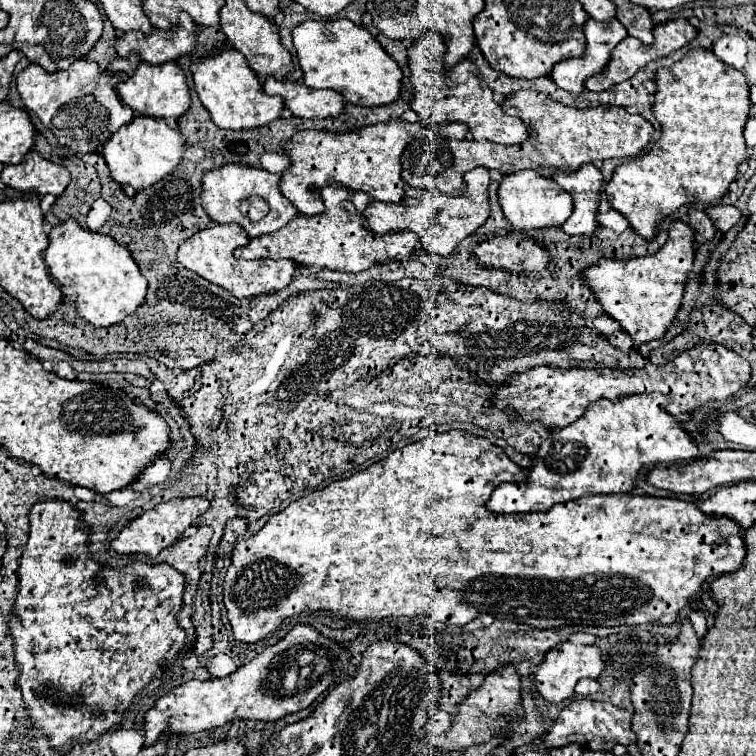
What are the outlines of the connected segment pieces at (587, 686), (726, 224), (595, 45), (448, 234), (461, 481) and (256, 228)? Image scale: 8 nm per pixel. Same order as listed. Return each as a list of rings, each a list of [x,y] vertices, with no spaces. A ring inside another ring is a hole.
[[[581,680],[575,686],[575,696],[577,698],[591,698],[599,692],[599,682],[597,680]]]
[[[717,204],[717,206],[709,206],[707,210],[707,216],[713,220],[715,228],[719,232],[727,232],[729,228],[733,228],[739,218],[741,218],[741,212],[735,208],[735,206],[723,206],[723,204]]]
[[[589,18],[585,22],[585,26],[583,26],[583,32],[585,32],[585,52],[581,56],[577,56],[577,58],[569,58],[569,60],[557,62],[557,66],[553,66],[553,70],[549,74],[559,88],[563,88],[567,92],[573,92],[573,94],[581,94],[583,92],[583,88],[585,88],[583,82],[587,78],[591,78],[591,76],[595,76],[597,72],[601,72],[607,66],[609,52],[627,36],[627,30],[615,18],[609,20],[609,22],[597,22],[597,20]]]
[[[473,168],[463,176],[463,180],[467,184],[467,190],[461,196],[447,196],[439,190],[413,188],[413,186],[405,184],[405,194],[408,198],[418,200],[415,201],[416,206],[371,202],[363,214],[363,224],[375,234],[411,230],[419,236],[419,242],[425,250],[439,254],[439,256],[449,256],[455,250],[455,246],[459,246],[461,240],[465,240],[469,234],[473,234],[489,218],[489,202],[487,202],[489,170]]]
[[[449,430],[445,434],[431,434],[415,444],[409,444],[401,450],[395,450],[385,460],[371,464],[367,470],[353,474],[347,480],[333,482],[325,490],[303,496],[301,500],[289,504],[285,510],[273,514],[269,522],[251,538],[237,542],[231,554],[231,566],[225,574],[223,584],[223,602],[227,608],[227,618],[233,628],[233,636],[239,642],[255,644],[273,632],[285,618],[291,618],[301,612],[329,610],[335,618],[345,620],[363,620],[363,618],[387,618],[387,616],[433,616],[439,622],[463,626],[479,614],[491,614],[499,620],[521,622],[533,628],[561,628],[561,626],[633,626],[633,624],[673,624],[681,608],[691,602],[695,606],[697,596],[703,592],[703,586],[713,580],[717,574],[733,572],[743,564],[745,544],[741,538],[741,528],[729,518],[711,518],[705,516],[693,502],[657,498],[657,496],[631,496],[631,494],[597,494],[585,496],[566,503],[558,503],[553,510],[541,514],[491,514],[483,506],[483,496],[504,482],[525,482],[527,476],[523,470],[507,458],[507,454],[493,446],[487,438],[473,436],[465,430]]]
[[[225,164],[225,166],[219,166],[215,170],[209,170],[205,172],[203,180],[201,180],[201,204],[205,208],[205,212],[209,214],[209,218],[213,222],[219,222],[219,224],[227,224],[227,222],[235,222],[239,224],[249,238],[255,238],[255,236],[261,236],[261,234],[269,234],[269,232],[275,232],[279,230],[281,226],[289,224],[293,220],[293,216],[297,216],[297,208],[279,192],[279,180],[281,176],[279,174],[273,174],[273,172],[267,172],[267,170],[261,170],[261,168],[251,168],[251,166],[237,166],[237,164]],[[247,194],[259,194],[267,200],[269,204],[269,214],[259,220],[259,222],[251,222],[249,218],[245,218],[239,210],[237,210],[237,204],[247,196]]]

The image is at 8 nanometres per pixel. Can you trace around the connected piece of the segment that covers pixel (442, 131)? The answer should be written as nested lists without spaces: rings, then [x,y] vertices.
[[[453,122],[453,124],[441,124],[437,126],[439,136],[443,138],[453,138],[453,140],[463,140],[467,134],[467,126],[461,122]]]

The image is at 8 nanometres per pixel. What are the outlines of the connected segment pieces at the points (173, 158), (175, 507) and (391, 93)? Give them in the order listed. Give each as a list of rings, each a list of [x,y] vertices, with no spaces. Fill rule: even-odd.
[[[137,116],[129,126],[121,126],[109,142],[105,142],[101,154],[111,170],[111,178],[119,184],[131,184],[135,190],[153,186],[169,172],[173,172],[181,160],[185,150],[185,136],[167,124],[167,120],[151,118],[151,116]]]
[[[177,498],[163,504],[157,504],[153,510],[147,510],[139,514],[135,520],[131,520],[119,536],[111,542],[111,548],[117,554],[147,554],[155,558],[163,548],[171,546],[179,540],[179,536],[209,508],[207,498]]]
[[[305,20],[293,28],[293,44],[297,50],[297,62],[303,70],[303,82],[309,88],[329,88],[339,92],[347,102],[359,106],[383,106],[397,100],[401,92],[401,70],[395,60],[383,50],[383,46],[371,36],[363,26],[353,24],[351,20]]]

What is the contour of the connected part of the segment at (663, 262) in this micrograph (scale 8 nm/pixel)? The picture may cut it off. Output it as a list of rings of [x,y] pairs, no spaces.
[[[673,222],[667,242],[653,256],[615,260],[599,258],[597,264],[581,272],[583,282],[591,288],[605,314],[621,324],[635,344],[657,340],[671,326],[683,298],[687,272],[693,266],[693,230],[683,222]]]

